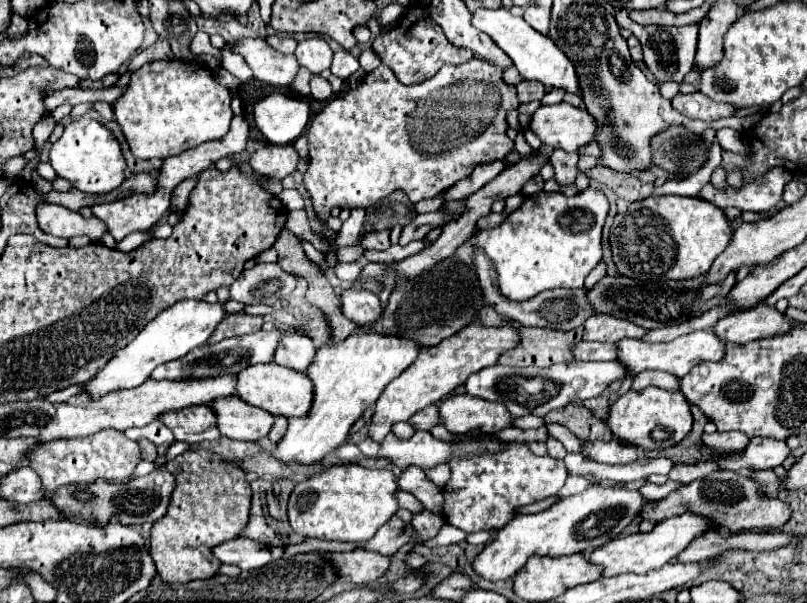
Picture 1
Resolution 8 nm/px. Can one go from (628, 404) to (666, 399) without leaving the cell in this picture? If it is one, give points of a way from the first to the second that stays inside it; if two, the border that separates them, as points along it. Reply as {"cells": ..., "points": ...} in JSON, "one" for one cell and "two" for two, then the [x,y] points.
{"cells":"one","points":[[632,404],[656,408]]}

